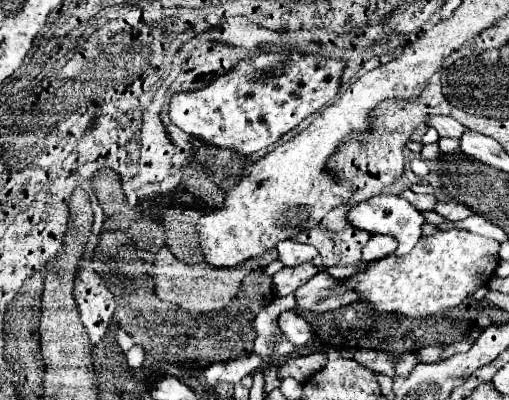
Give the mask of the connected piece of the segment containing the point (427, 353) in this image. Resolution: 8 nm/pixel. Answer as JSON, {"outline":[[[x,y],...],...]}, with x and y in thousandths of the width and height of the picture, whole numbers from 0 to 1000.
{"outline":[[[853,863],[853,868],[833,868],[829,878],[821,878],[821,898],[833,903],[833,908],[853,908],[853,903],[864,903],[864,878],[868,878],[868,863]]]}

